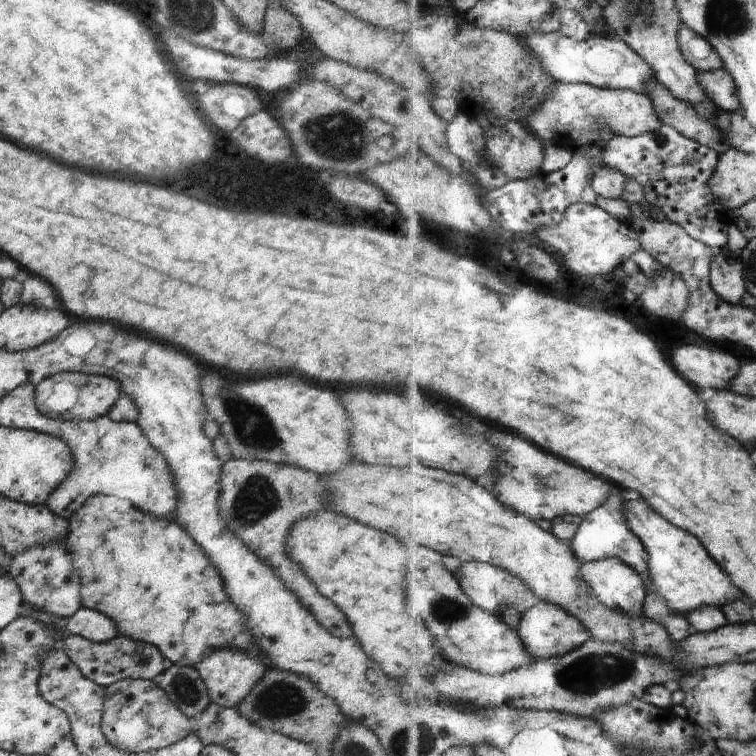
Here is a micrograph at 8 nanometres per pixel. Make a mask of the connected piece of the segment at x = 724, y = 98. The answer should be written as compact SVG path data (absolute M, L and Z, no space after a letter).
M726 68L702 73L702 86L718 106L729 113L741 112L738 86Z

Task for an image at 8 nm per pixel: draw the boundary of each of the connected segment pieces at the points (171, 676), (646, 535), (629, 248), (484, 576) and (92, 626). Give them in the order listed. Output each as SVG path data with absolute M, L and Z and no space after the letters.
M169 664L153 682L188 719L197 718L212 702L199 673L193 667Z
M641 496L638 500L626 502L626 516L630 528L645 543L649 552L649 586L660 594L660 598L666 598L674 615L689 617L698 610L710 610L712 606L724 608L726 604L732 604L744 596L744 592L734 584L730 574L705 548L701 539L664 518L646 498Z
M574 204L566 212L562 226L556 226L554 230L542 230L540 234L540 238L546 244L550 244L554 250L558 250L568 258L568 266L572 270L592 276L606 276L624 266L642 248L638 236L640 234L632 230L626 222L620 222L604 208L592 204Z
M476 561L466 562L462 568L462 574L460 574L460 582L462 582L462 588L466 590L466 594L470 594L470 598L474 598L474 602L478 606L495 614L502 614L510 606L518 608L520 612L526 612L526 610L530 610L530 606L534 608L538 602L542 601L536 592L530 590L530 586L526 586L520 578L516 578L502 566Z
M82 607L64 622L66 634L78 635L94 643L107 642L118 637L116 624L96 610Z

